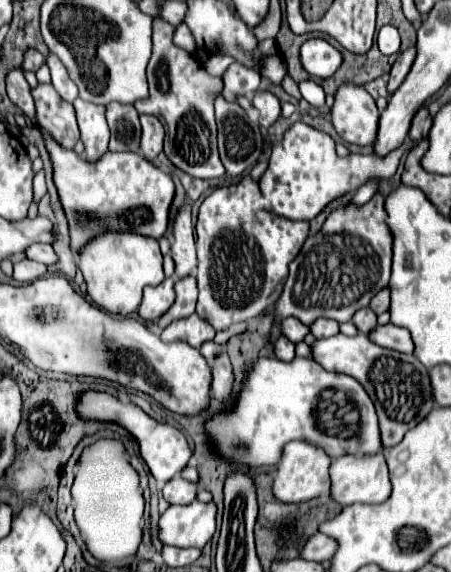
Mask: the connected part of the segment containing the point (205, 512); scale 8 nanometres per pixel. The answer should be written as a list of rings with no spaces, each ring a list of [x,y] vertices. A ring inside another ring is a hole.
[[[192,503],[188,507],[170,505],[158,521],[158,539],[164,545],[202,549],[216,531],[216,505]]]

